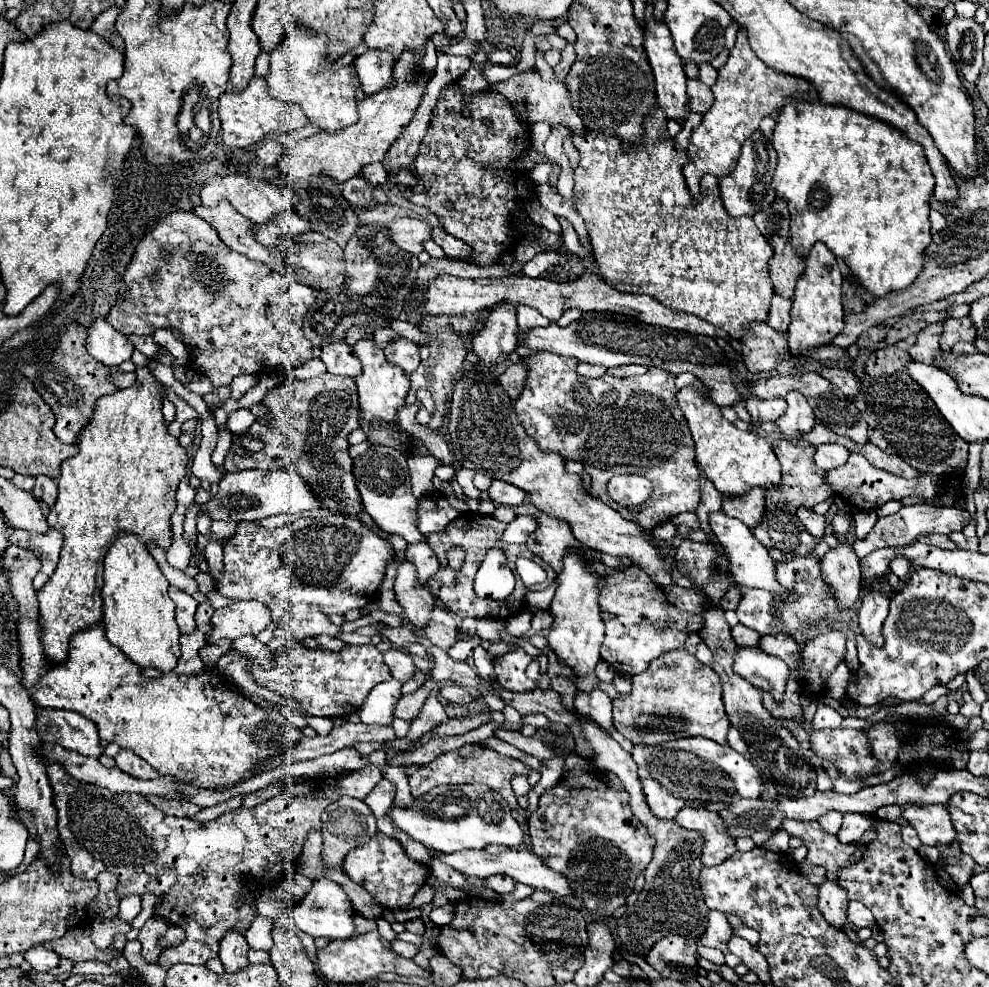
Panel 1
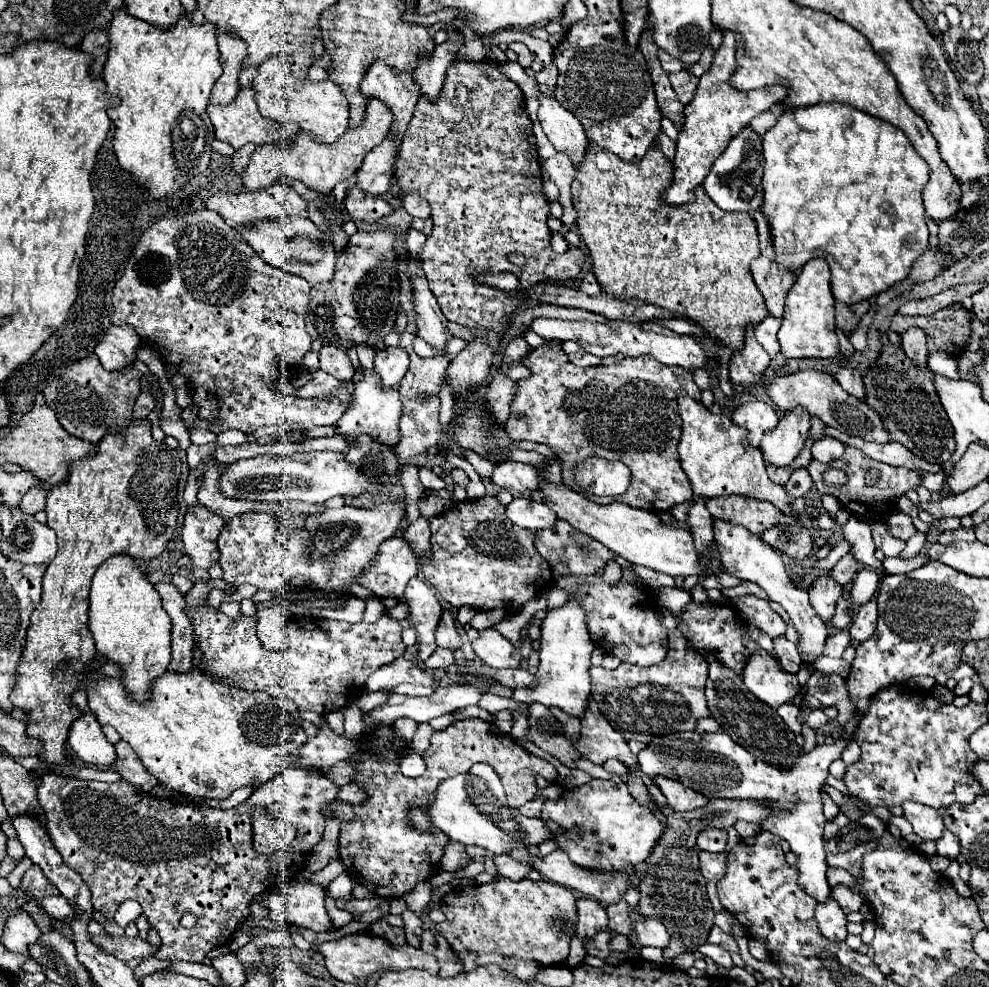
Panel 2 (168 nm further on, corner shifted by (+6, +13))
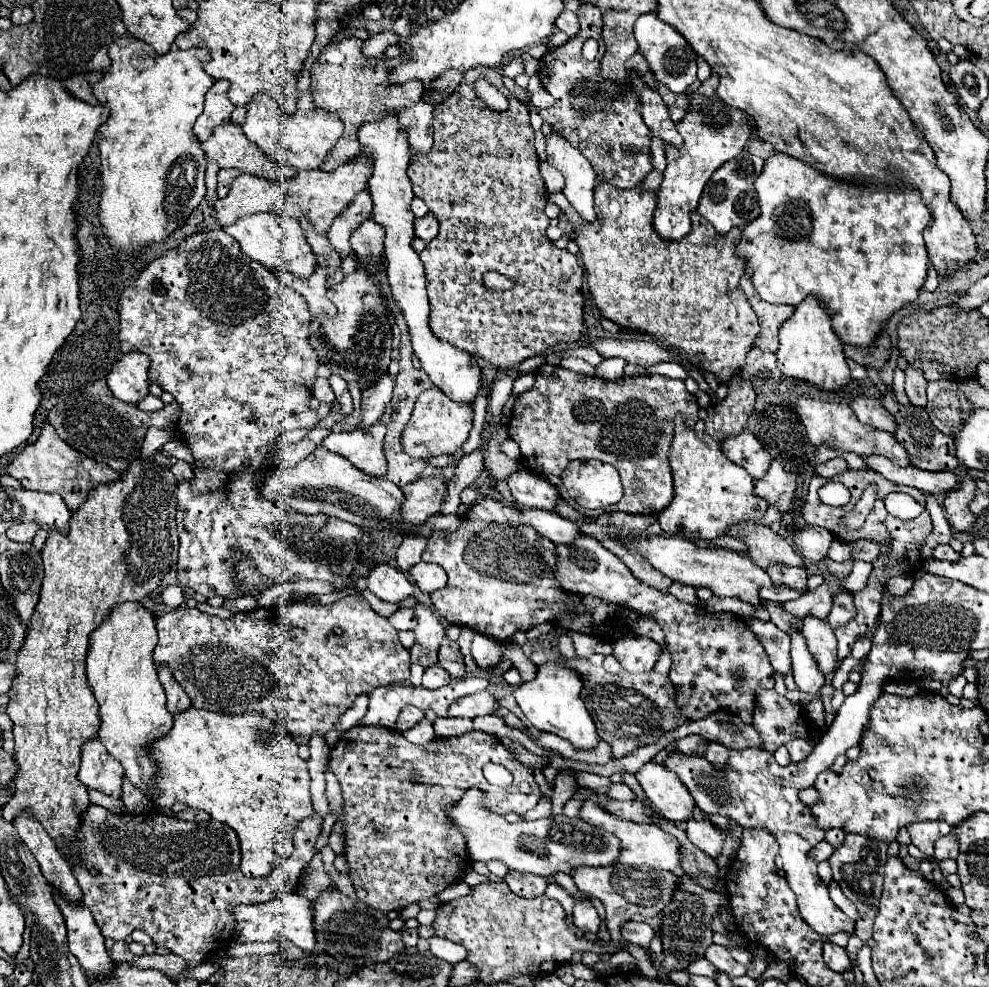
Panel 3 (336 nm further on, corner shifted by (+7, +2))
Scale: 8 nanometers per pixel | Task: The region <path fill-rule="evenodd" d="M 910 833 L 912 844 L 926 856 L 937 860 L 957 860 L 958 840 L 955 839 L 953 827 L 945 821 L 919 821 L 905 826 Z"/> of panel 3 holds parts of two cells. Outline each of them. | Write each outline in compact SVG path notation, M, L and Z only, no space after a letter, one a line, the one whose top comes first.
M919 821L907 824L905 826L910 833L910 840L912 844L924 852L926 856L933 857L935 842L939 840L941 836L946 836L953 831L953 827L947 824L945 821Z
M951 831L946 836L941 836L935 842L933 858L937 860L952 859L957 860L959 853L958 840L955 839L955 832Z

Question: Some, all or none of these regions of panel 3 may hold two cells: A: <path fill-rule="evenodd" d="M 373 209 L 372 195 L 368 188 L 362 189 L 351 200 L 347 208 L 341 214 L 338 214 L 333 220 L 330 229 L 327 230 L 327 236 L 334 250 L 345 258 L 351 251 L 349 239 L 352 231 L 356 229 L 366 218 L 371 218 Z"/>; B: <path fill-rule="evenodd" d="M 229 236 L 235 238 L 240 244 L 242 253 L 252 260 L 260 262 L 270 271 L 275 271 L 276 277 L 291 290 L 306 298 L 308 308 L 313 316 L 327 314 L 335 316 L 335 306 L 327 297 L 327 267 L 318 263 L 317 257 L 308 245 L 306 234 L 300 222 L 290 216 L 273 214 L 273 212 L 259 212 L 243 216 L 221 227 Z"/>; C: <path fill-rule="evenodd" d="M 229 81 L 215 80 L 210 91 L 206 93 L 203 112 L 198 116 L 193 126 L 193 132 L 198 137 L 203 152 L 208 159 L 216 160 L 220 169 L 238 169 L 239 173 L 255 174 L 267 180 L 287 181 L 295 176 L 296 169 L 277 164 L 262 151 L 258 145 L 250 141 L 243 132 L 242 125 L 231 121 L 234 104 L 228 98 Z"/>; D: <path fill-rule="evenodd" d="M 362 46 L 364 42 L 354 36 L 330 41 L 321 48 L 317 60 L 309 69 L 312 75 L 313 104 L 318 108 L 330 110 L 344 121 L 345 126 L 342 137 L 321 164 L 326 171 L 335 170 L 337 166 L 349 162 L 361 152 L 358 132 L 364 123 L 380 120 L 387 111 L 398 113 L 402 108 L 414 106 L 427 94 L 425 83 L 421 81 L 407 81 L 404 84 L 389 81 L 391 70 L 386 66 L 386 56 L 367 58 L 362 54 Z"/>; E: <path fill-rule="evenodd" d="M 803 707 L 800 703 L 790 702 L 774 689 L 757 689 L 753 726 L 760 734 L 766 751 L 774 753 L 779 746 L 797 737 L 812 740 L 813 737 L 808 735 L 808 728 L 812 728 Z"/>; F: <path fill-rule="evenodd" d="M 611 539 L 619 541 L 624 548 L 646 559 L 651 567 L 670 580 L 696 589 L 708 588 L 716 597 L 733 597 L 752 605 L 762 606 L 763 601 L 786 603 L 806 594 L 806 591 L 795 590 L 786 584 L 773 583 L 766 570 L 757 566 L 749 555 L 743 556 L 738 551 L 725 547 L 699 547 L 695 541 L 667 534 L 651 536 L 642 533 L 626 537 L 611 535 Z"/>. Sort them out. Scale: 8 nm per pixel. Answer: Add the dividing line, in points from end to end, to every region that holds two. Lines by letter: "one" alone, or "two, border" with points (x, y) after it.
A: one
B: two, border (317, 261), (307, 277), (299, 277), (290, 271), (279, 269), (275, 271)
C: two, border (231, 121), (218, 125), (205, 140), (200, 142)
D: one
E: one
F: two, border (772, 582), (770, 585), (763, 586), (758, 590), (758, 596), (762, 601)

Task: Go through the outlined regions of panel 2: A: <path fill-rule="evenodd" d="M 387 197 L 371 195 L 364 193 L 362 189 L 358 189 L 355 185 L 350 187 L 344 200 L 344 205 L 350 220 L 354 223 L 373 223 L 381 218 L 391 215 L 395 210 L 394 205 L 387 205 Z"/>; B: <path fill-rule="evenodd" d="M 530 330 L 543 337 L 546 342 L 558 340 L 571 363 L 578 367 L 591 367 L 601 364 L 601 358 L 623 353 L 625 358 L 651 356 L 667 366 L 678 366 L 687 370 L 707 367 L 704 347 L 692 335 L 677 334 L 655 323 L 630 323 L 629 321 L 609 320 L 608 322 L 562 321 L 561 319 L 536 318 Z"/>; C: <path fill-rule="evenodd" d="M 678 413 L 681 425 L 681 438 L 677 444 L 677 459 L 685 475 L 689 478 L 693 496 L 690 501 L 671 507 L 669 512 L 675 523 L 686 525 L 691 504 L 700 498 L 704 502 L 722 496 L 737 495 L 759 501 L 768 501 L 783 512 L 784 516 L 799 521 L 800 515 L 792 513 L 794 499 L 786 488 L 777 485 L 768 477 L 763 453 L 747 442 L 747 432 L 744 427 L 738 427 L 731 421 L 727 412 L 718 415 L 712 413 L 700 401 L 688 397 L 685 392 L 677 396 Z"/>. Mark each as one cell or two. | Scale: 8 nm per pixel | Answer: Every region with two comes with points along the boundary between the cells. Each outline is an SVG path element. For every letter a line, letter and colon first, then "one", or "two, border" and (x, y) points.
A: one
B: two, border (562, 342), (570, 339), (585, 351), (595, 354), (600, 358)
C: one

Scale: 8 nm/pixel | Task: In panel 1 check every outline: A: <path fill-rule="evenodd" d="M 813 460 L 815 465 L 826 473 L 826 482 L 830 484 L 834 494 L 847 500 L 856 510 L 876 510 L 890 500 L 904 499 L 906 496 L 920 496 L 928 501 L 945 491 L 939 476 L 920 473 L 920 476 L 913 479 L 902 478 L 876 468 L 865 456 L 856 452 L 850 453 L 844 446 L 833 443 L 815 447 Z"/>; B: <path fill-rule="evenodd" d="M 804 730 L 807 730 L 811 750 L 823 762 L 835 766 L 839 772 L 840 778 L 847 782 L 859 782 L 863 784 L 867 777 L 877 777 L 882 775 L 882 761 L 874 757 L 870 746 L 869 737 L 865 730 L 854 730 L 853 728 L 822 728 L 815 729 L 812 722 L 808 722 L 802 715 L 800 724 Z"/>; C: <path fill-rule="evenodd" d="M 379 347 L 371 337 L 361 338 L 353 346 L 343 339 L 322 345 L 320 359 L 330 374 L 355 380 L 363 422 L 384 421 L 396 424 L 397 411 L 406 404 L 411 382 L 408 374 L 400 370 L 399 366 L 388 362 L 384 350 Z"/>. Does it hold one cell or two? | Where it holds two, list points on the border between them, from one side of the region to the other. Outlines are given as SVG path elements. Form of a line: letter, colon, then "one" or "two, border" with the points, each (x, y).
A: two, border (850, 453), (843, 463), (833, 467), (826, 473)
B: one
C: two, border (352, 346), (352, 350), (361, 366), (360, 373), (354, 379)

